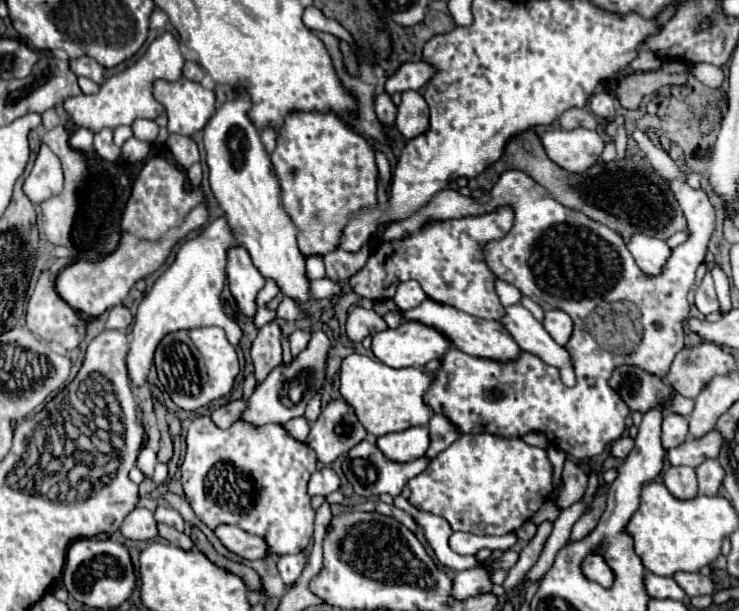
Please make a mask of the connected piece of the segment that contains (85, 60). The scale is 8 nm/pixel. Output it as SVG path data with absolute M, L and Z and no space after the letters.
M84 55L80 59L72 59L70 65L72 65L72 69L74 69L74 73L78 77L88 77L88 79L92 79L98 85L102 85L104 79L106 79L104 77L104 67L98 61L94 61L92 57L86 57Z

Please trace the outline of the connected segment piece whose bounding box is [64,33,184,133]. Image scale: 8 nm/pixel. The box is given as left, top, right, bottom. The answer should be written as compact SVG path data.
M164 33L150 43L146 53L136 63L126 67L122 73L112 75L96 95L80 93L76 97L68 97L64 101L64 109L74 125L86 127L92 133L98 133L104 127L116 129L118 125L132 125L136 119L156 119L164 113L164 107L160 107L160 103L152 95L152 81L178 81L182 75L182 67L184 57L180 51L180 43L174 39L172 33Z

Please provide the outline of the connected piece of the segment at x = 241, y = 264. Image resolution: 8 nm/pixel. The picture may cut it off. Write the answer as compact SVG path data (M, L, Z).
M234 247L228 253L228 285L232 299L244 317L254 317L258 307L256 307L256 295L264 287L264 277L262 273L254 267L248 251L244 247Z

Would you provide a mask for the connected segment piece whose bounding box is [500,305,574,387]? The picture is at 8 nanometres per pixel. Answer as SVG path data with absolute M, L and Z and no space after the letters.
M508 305L504 309L504 317L500 319L500 323L514 337L522 351L534 353L548 365L558 367L562 383L572 387L574 369L570 365L570 355L546 333L546 329L542 329L542 325L532 317L528 309L524 309L522 305Z

